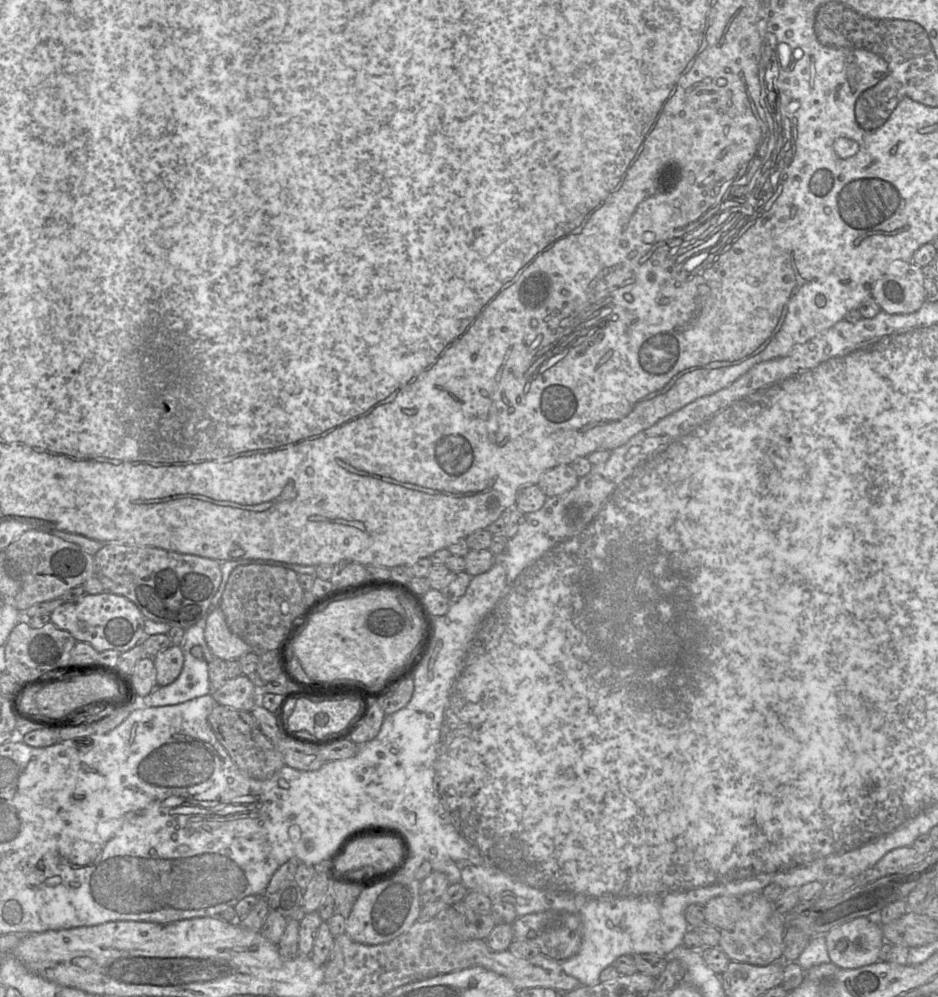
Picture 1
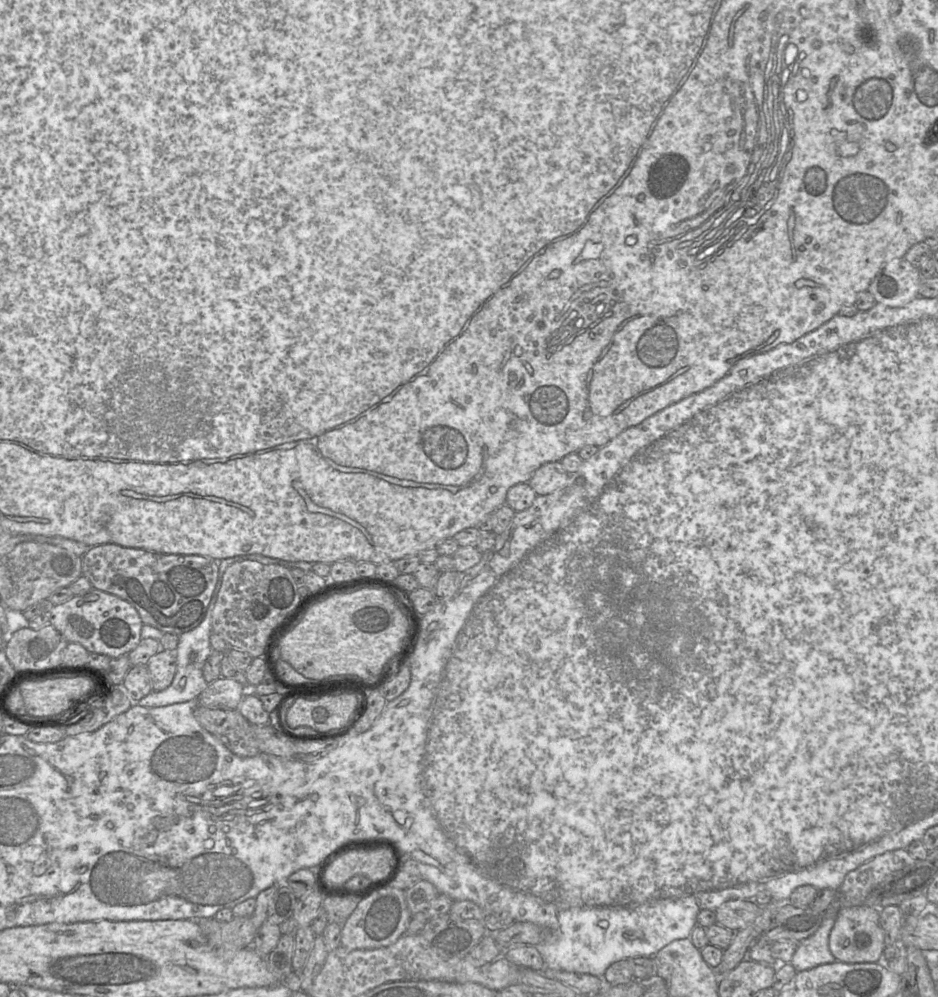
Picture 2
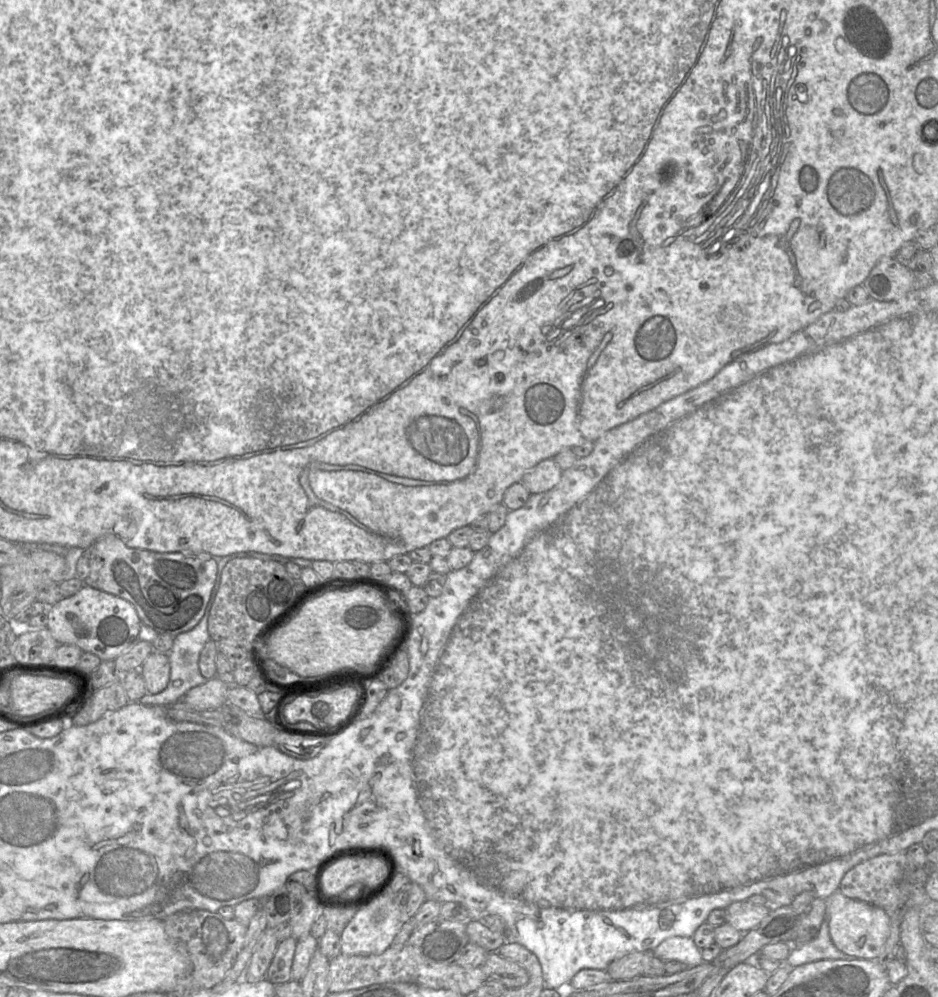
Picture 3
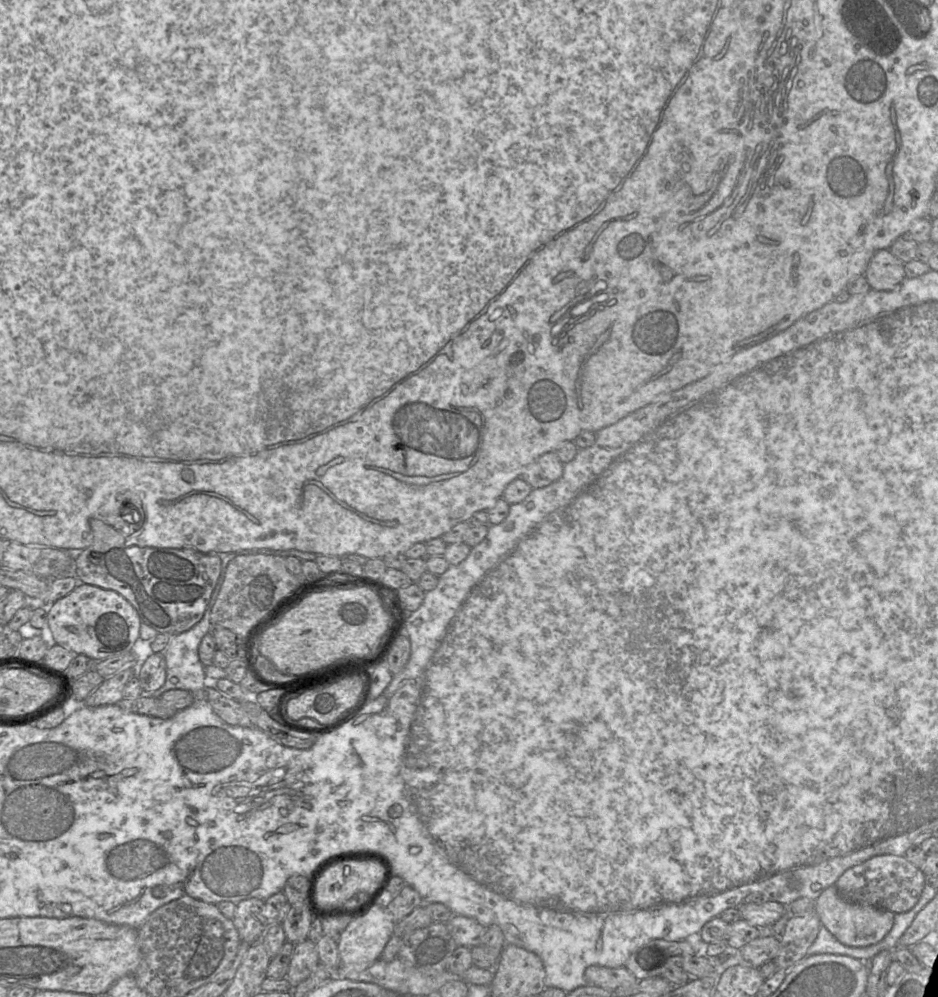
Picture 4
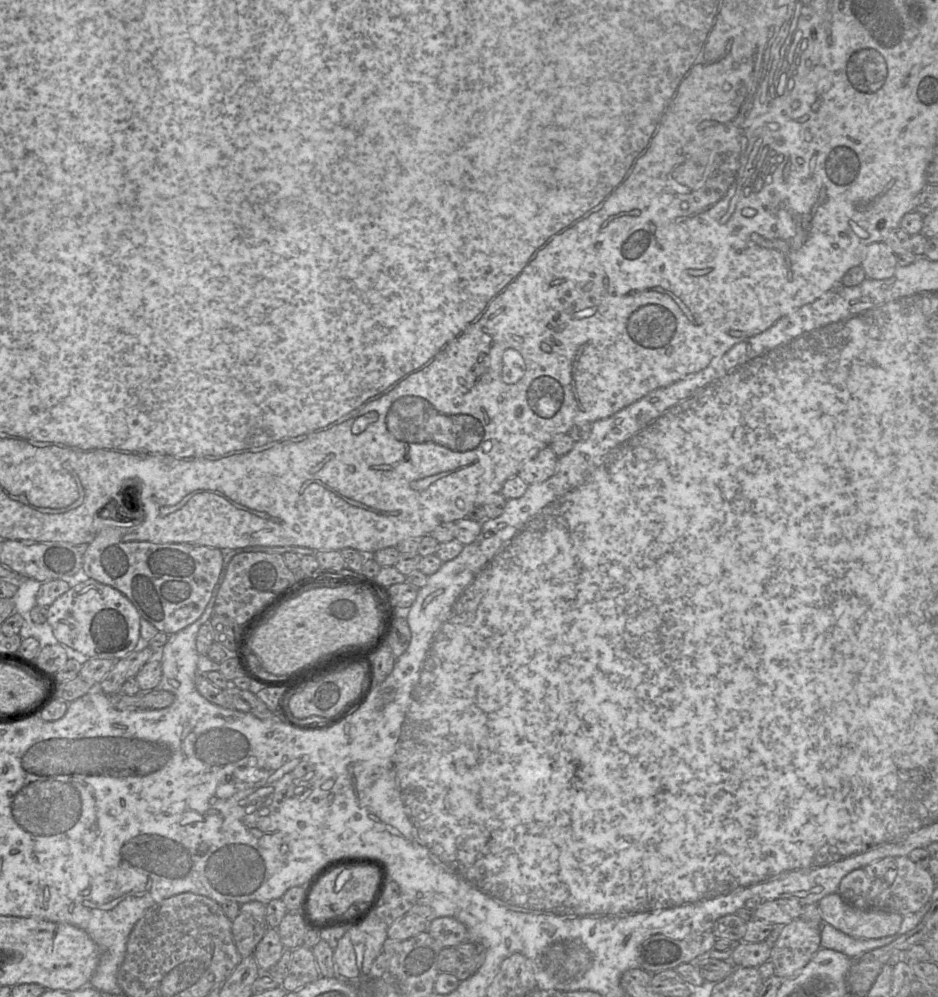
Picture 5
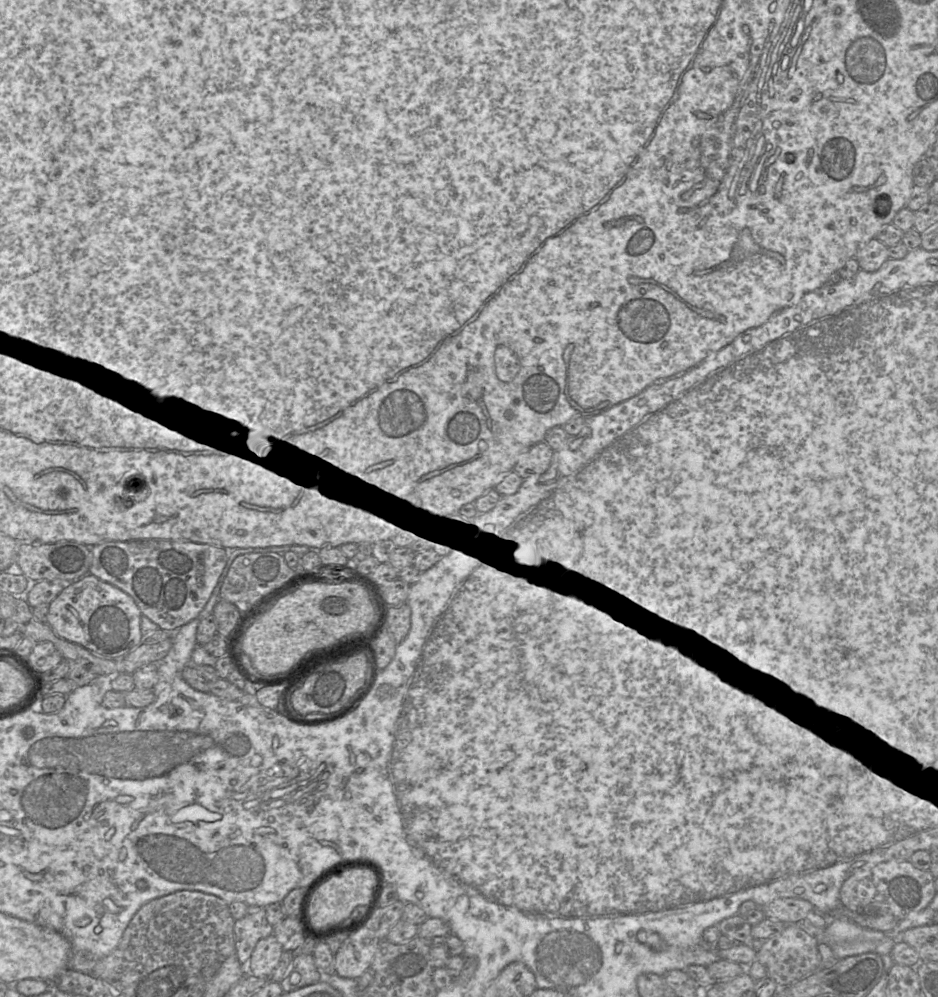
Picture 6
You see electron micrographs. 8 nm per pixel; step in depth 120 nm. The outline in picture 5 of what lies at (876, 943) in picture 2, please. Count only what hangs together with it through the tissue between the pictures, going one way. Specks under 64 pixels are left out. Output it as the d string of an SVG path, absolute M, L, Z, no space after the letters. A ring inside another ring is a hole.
M832 893L818 903L824 923L857 939L879 939L892 936L900 929L903 916L883 910L856 908Z

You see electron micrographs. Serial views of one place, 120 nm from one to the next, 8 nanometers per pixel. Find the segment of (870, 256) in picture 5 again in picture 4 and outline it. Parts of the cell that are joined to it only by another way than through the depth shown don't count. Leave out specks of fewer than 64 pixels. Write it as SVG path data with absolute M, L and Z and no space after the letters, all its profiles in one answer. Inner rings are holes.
M887 248L876 250L871 256L864 276L871 289L890 291L901 284L905 276L904 263Z

